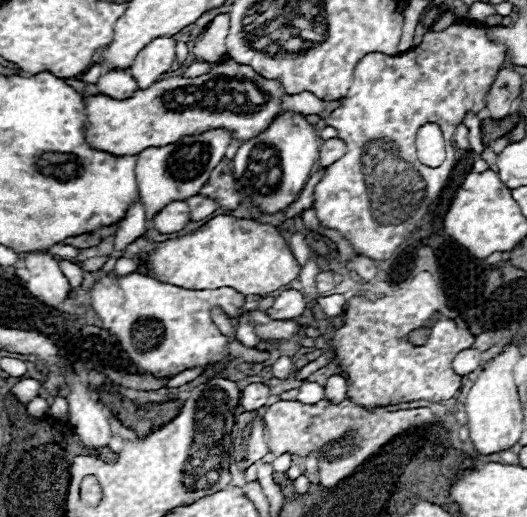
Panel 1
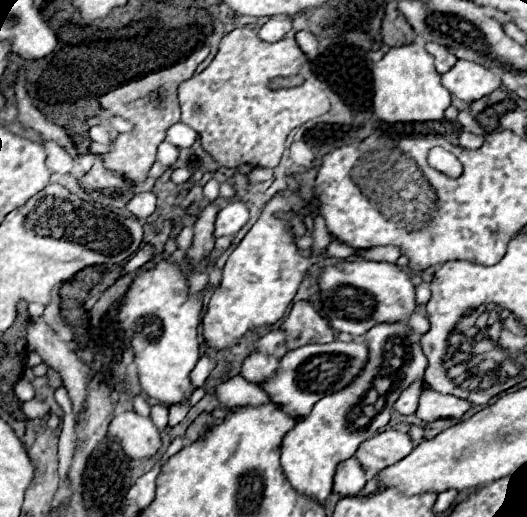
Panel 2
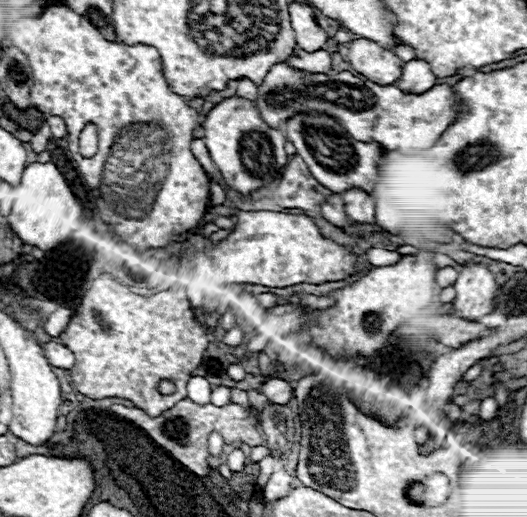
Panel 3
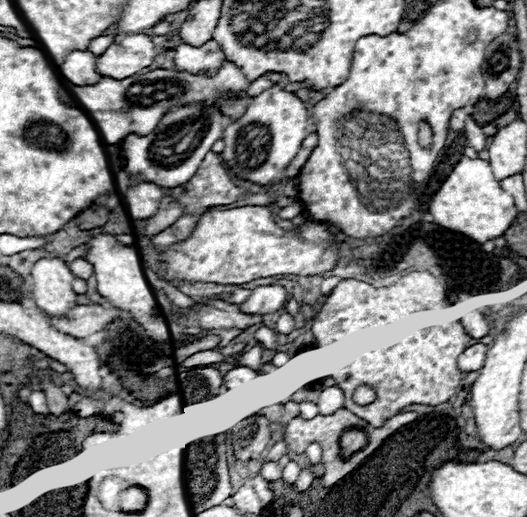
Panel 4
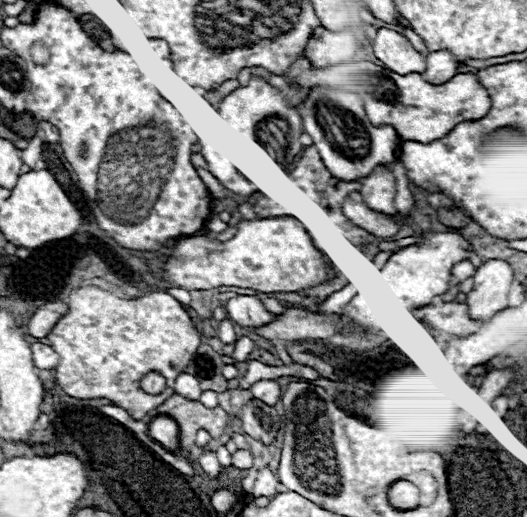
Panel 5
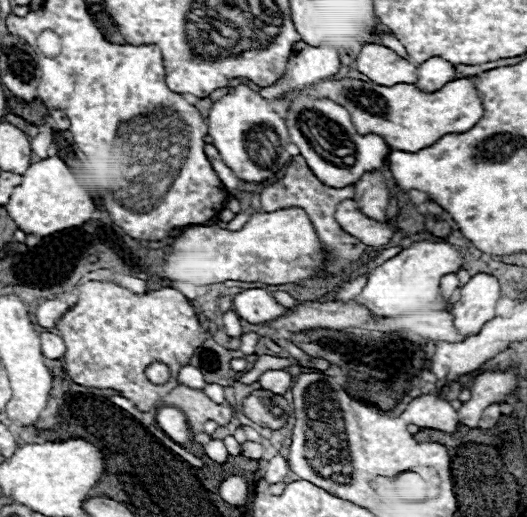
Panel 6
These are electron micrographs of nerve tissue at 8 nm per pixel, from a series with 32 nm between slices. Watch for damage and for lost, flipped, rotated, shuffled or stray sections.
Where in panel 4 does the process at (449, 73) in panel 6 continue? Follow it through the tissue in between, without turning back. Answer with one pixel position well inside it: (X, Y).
(79, 69)

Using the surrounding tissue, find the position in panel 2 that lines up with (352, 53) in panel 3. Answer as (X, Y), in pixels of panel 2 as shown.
(400, 436)

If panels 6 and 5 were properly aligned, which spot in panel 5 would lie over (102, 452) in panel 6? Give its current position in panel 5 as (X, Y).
(92, 461)

